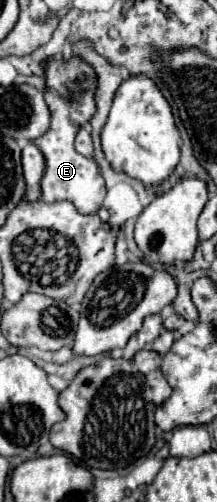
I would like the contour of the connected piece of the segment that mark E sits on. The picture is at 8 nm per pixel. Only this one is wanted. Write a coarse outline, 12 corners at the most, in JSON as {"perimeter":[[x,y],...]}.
{"perimeter":[[82,57],[44,63],[52,123],[40,139],[44,203],[96,213],[98,163],[74,149],[96,113],[96,71]]}

